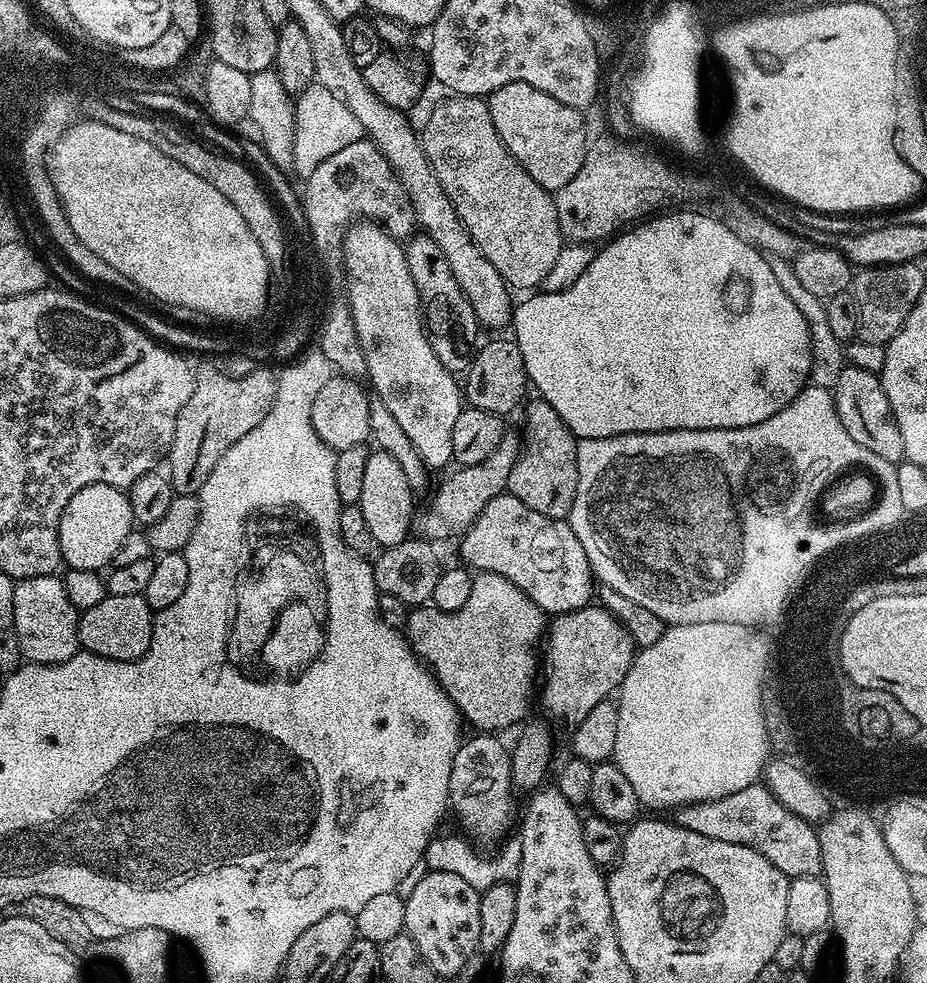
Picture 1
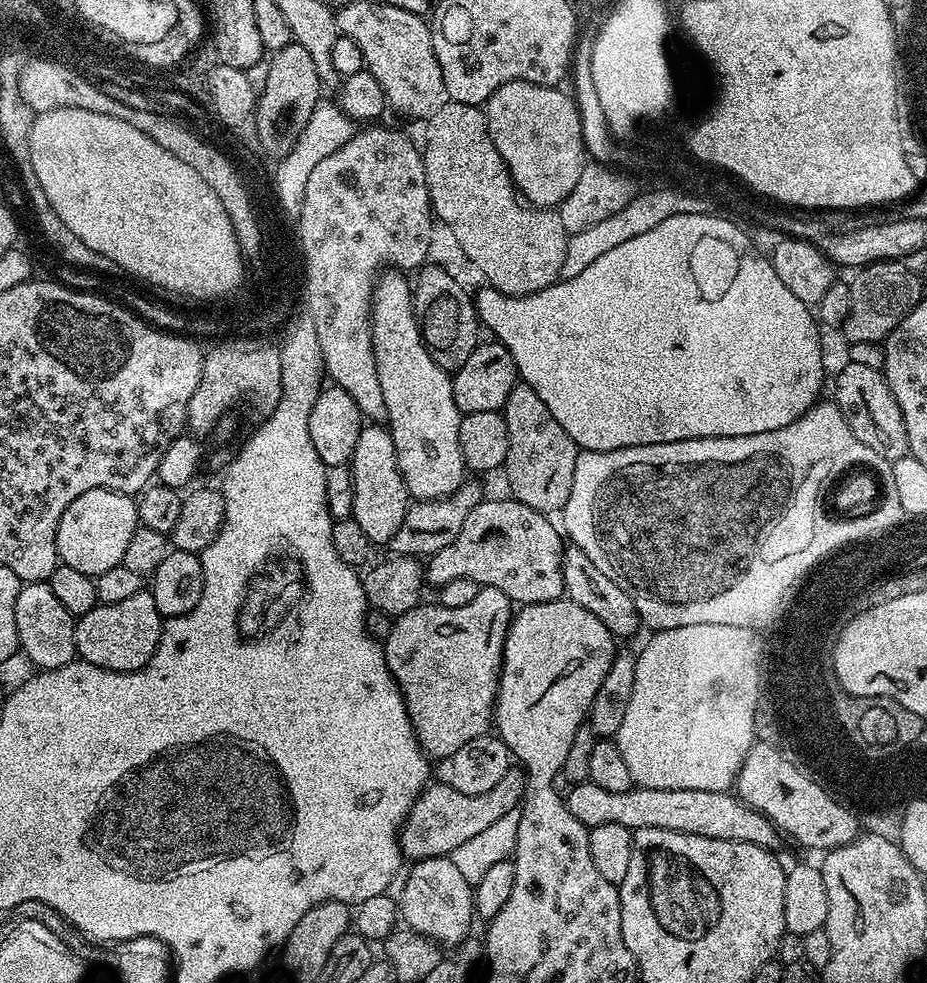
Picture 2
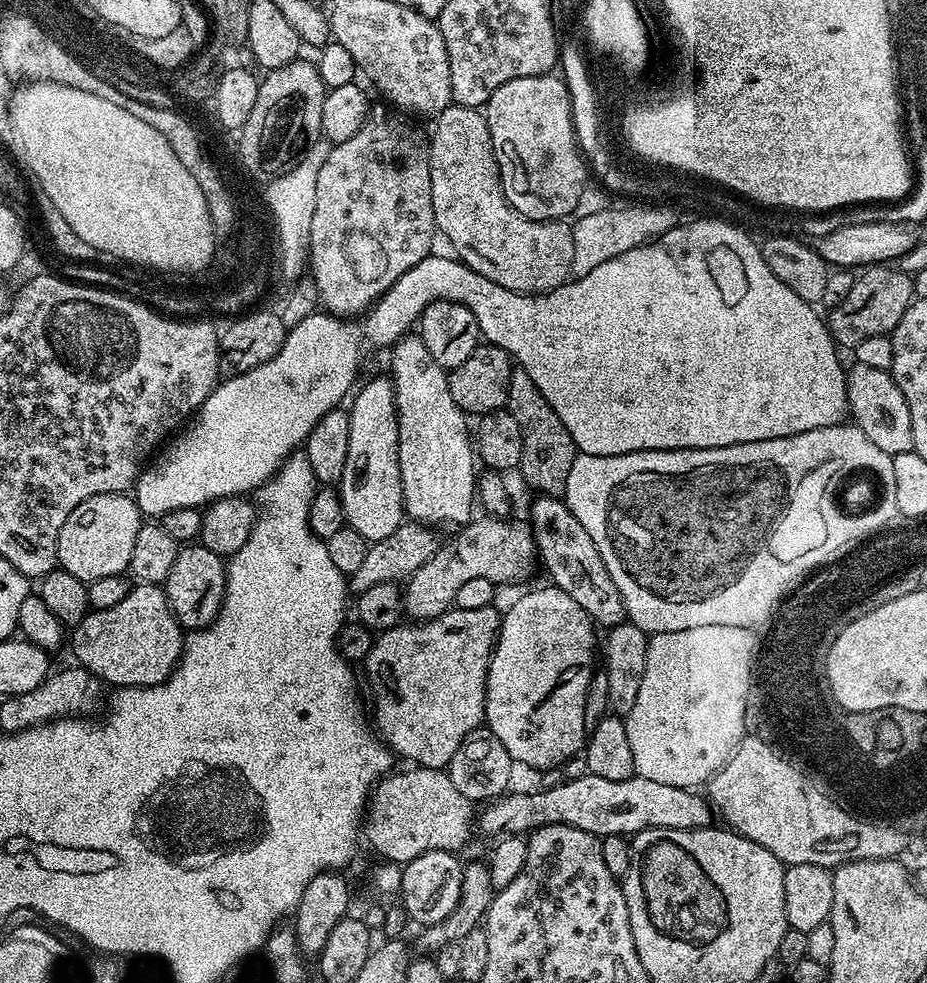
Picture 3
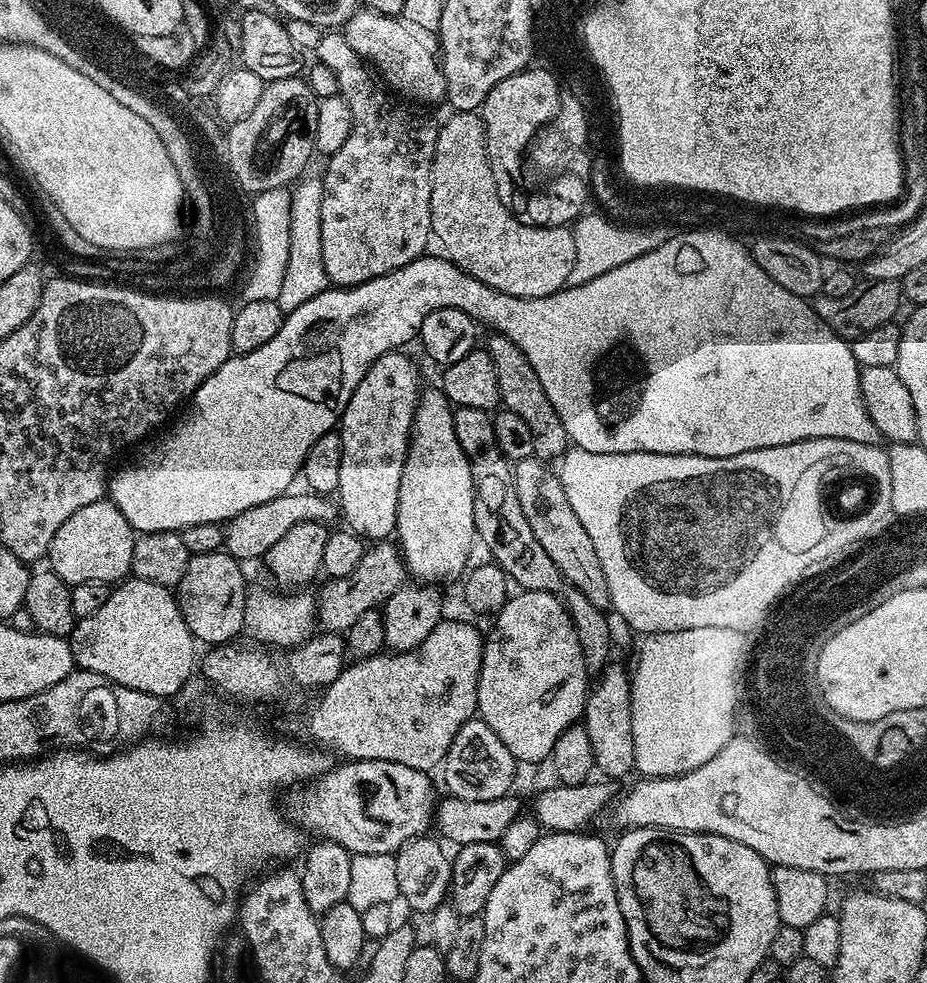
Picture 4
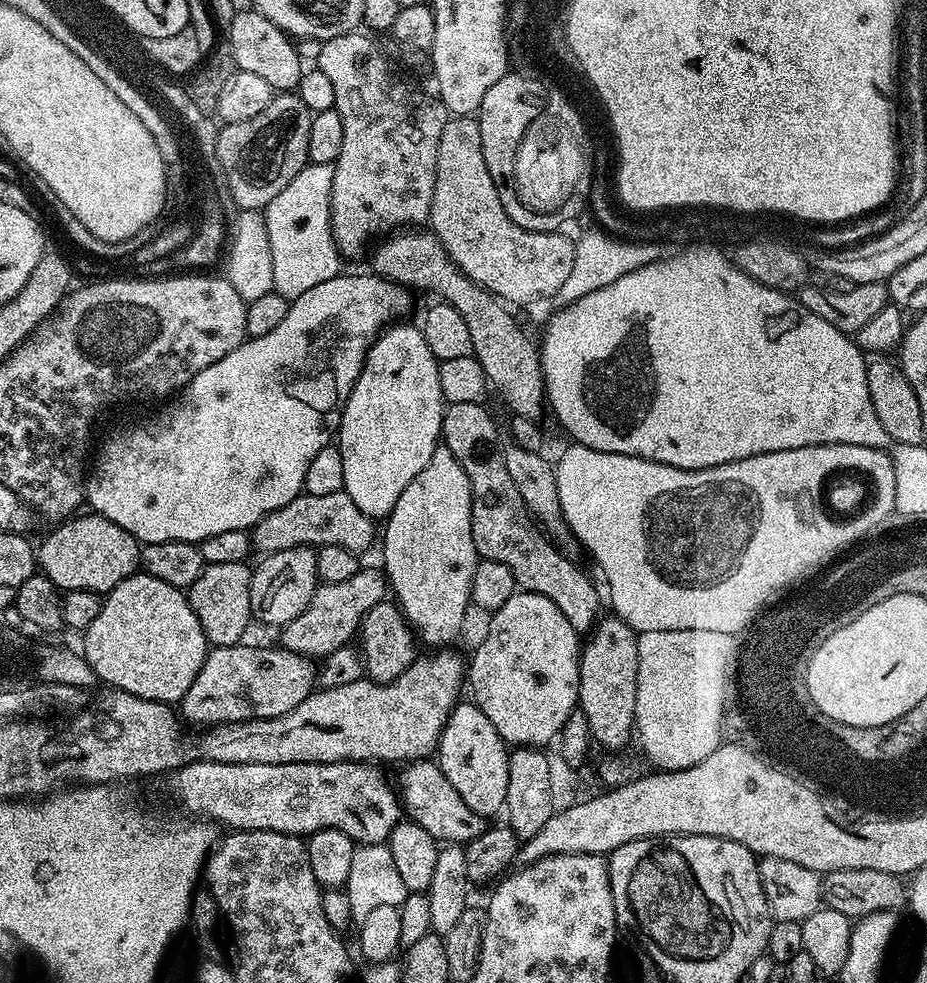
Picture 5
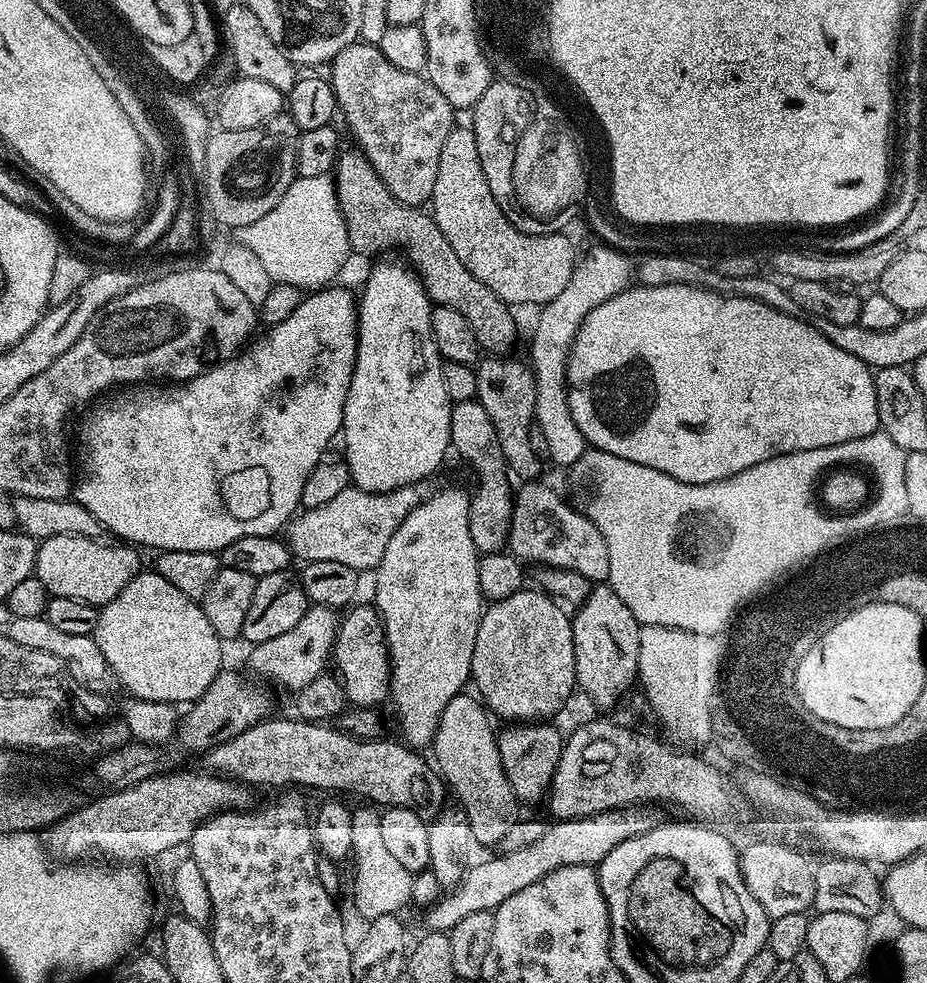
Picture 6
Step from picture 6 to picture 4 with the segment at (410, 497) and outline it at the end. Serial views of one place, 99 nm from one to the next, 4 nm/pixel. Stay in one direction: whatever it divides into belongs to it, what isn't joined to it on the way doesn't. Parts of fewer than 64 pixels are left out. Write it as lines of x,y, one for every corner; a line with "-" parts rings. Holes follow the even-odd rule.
289,490
278,498
270,498
270,502
262,502
262,506
250,506
250,510
242,510
233,520
223,525
224,548
235,560
247,562
247,560
259,561
281,538
298,522
318,522
331,525
332,519
337,519
338,504
335,499
324,494
317,494
311,490
296,492

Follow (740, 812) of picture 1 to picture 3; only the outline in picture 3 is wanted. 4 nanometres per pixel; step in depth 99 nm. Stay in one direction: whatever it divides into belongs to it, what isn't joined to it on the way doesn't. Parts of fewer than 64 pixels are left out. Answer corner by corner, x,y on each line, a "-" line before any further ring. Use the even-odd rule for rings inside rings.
591,774
572,776
565,784
556,784
553,788
544,788
541,792
509,791
503,796
489,799
485,808
478,812
478,828
491,838
500,838
505,834
528,834
542,826
565,824
578,830
586,830
586,834
597,838
606,836
622,836
631,838
637,832
651,828
666,830
690,830
706,828
713,823
714,812
707,799
699,791
678,786
662,786
662,782
653,782
651,778
631,776
622,782
613,782
610,778
598,778

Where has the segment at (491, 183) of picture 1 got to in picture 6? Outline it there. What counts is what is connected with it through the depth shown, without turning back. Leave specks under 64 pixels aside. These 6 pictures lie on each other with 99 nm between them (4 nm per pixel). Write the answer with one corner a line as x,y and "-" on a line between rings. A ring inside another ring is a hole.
453,126
450,134
446,134
446,142
442,142
442,154
438,158
438,178
434,181
434,190
430,201
430,215
435,220
438,230
442,230
446,242
450,242
450,246
454,246
454,254
458,254
458,258
462,258
462,266
466,266
466,270
470,270
470,274
474,274
474,278
478,278
478,282
482,282
482,286
490,286
490,290
494,290
494,294
498,294
498,298
502,298
509,306
517,306
516,304
543,306
554,298
558,298
558,293
566,287
566,282
570,282
570,274
578,259
578,251
576,252
575,246
572,245
571,238
563,236
560,232
551,232
551,230
545,230
539,236
535,236
529,232
520,232
509,222
507,211
494,198
494,194
490,194
490,186
486,183
486,174
482,174
482,161
478,159
478,146
471,127

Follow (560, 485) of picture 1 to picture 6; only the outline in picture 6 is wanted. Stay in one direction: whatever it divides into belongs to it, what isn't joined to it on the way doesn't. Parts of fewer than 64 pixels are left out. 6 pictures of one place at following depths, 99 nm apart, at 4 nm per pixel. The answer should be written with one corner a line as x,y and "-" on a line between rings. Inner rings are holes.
359,150
351,151
341,151
340,156
337,157
334,179
338,206
342,218
346,222
346,234
352,252
360,256
377,255
376,257
379,257
381,254
391,253
388,252
391,248
404,247
404,252
408,255
407,263
424,283
426,294
433,305
450,306
462,313
466,322
470,322
470,330
474,330
474,338
485,353
511,353
508,351
516,344
516,320
512,317
513,309
505,304
502,298
498,298
498,294
494,294
494,290
490,290
490,286
482,286
482,282
478,282
478,278
474,278
474,274
470,274
470,270
466,270
466,266
462,266
462,258
458,258
458,254
454,254
454,246
450,246
450,242
446,242
442,230
438,230
435,220
427,211
416,206
399,204
394,198
394,194
390,194
386,182
382,182
382,178
374,170
374,166
370,166
364,153

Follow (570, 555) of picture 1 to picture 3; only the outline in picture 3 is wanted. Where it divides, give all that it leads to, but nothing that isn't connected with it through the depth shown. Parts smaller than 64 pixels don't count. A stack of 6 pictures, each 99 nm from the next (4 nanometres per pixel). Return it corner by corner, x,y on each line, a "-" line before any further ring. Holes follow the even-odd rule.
484,514
479,518
473,518
459,529
460,532
452,541
441,543
438,551
418,570
414,570
408,577
402,588
404,597
404,612
407,613
413,621
423,622
433,620
447,612
456,602
456,595
462,586
462,582
470,582
470,578
486,578
491,584
503,586
511,580
524,580
532,572
532,567
537,567
538,553
536,550
536,541
532,539
532,529
527,523
519,524
513,518
501,518
495,514

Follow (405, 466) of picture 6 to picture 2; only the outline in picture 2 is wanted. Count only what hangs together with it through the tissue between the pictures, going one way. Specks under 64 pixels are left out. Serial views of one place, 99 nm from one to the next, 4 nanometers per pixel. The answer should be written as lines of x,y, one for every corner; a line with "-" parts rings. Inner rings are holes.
376,422
361,427
358,446
354,446
350,467
354,478
352,519
358,522
358,526
362,526
366,538
370,538
373,545
387,545
394,538
398,526
402,526
402,518
406,518
406,510
410,503
408,487
404,485
398,466
392,433
387,427

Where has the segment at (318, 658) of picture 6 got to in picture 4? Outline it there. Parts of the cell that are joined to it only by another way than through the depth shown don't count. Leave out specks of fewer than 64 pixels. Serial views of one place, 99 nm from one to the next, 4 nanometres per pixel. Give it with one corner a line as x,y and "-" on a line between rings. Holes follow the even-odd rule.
376,542
365,547
362,562
358,562
354,574
346,574
346,578
338,578
337,580
329,579
328,585
321,592
318,592
316,619
319,627
324,632
347,633
348,628
354,626
354,622
358,622
358,618
362,618
362,614
379,609
390,598
390,594
394,594
394,590
401,588
405,582
406,569
402,553
395,543

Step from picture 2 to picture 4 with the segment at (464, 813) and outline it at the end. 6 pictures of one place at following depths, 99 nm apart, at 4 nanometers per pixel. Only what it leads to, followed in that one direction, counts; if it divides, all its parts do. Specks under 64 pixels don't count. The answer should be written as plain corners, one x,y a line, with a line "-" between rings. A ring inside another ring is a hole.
385,760
340,762
337,768
336,765
329,767
323,776
305,783
303,787
293,787
287,793
289,796
286,816
305,833
313,832
316,838
332,840
353,856
393,855
403,844
425,835
433,827
438,795
436,796
435,790
432,789
432,778
429,773
422,770
410,770
410,766
402,766
402,762

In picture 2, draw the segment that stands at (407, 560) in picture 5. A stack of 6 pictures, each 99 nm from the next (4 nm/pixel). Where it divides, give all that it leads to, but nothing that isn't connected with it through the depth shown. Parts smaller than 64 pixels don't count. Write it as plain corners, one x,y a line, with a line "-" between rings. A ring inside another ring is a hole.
384,270
381,271
376,288
372,291
372,345
374,346
374,358
378,362
378,378
382,381
382,398
386,398
386,410
388,411
388,419
386,427
392,433
392,441
394,442
394,450
398,458
398,466
400,473
404,479
404,485
408,487
409,497
413,501
417,500
441,500
453,494
460,489
461,484
466,480
466,469
464,459
462,458
462,446
458,442
458,430
460,429
460,418
462,413
458,410
458,406
454,402
454,390
452,389
452,378
449,373
444,371
442,366
438,366
438,362
434,362
434,358
428,352
428,347
424,345
424,337
420,330
420,321
416,318
416,306
414,303
414,288
403,271
400,270

